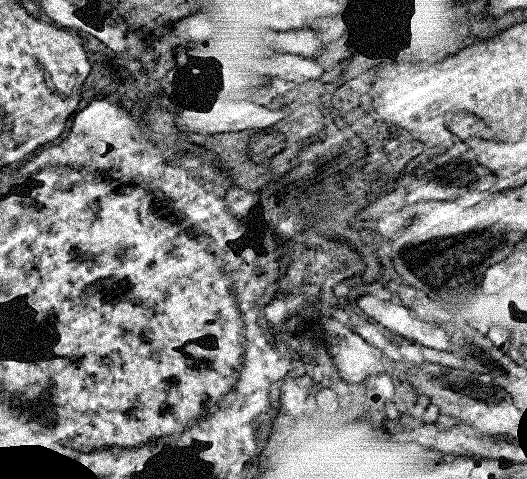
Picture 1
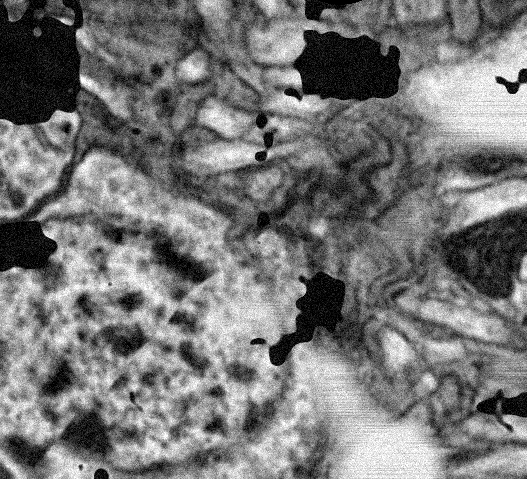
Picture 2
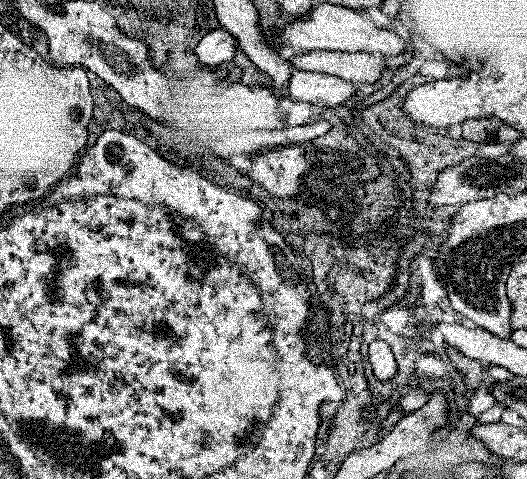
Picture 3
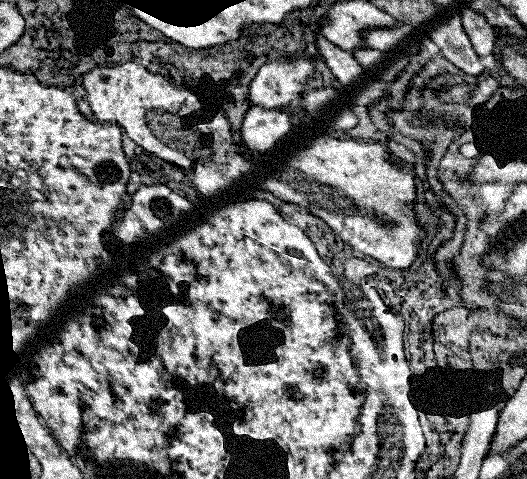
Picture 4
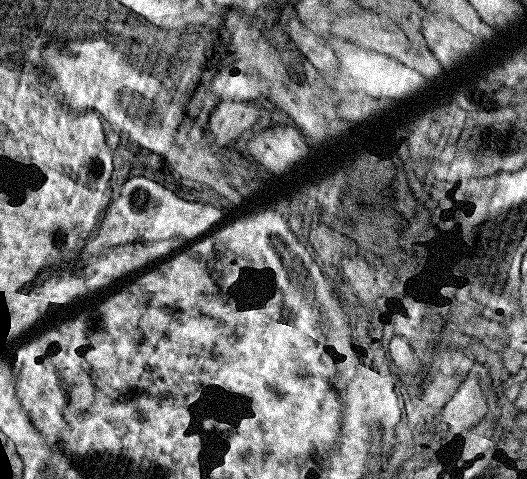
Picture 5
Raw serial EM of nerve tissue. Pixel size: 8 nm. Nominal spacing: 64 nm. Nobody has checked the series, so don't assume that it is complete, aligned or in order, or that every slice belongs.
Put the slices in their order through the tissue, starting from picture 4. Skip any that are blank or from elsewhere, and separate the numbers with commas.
4, 5, 3, 2, 1

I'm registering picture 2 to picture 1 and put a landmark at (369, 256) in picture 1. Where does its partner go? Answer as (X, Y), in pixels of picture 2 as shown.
(402, 251)

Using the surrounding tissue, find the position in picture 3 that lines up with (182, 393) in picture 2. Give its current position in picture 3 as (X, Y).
(169, 409)

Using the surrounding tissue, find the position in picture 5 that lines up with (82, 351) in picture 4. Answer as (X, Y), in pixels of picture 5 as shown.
(68, 350)

